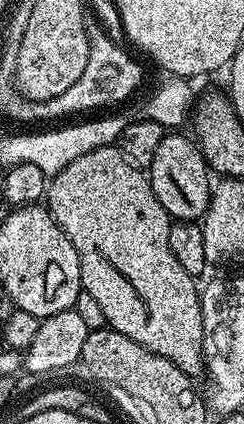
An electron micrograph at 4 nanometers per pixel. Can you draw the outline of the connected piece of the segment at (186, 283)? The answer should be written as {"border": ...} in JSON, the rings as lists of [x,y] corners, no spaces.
{"border":[[[117,146],[93,149],[49,180],[44,203],[56,225],[60,225],[68,241],[72,241],[80,257],[82,289],[92,293],[92,298],[99,303],[110,330],[132,337],[136,345],[144,345],[144,349],[160,357],[168,357],[168,361],[184,374],[201,376],[206,370],[206,362],[200,287],[172,253],[169,244],[172,220],[164,205],[156,201],[149,174],[124,161]]]}

